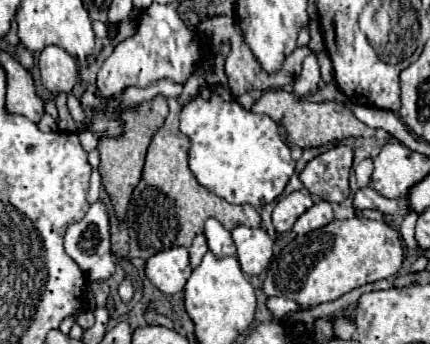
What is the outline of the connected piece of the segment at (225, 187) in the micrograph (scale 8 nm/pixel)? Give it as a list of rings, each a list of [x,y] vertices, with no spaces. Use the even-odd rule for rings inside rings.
[[[204,85],[196,97],[192,97],[180,111],[180,131],[188,135],[190,139],[190,151],[188,151],[188,165],[194,177],[202,187],[212,191],[214,195],[244,205],[250,203],[252,207],[260,209],[268,203],[272,203],[286,187],[288,179],[294,173],[296,161],[290,155],[290,147],[276,131],[276,123],[264,115],[244,109],[236,97],[222,85]]]

